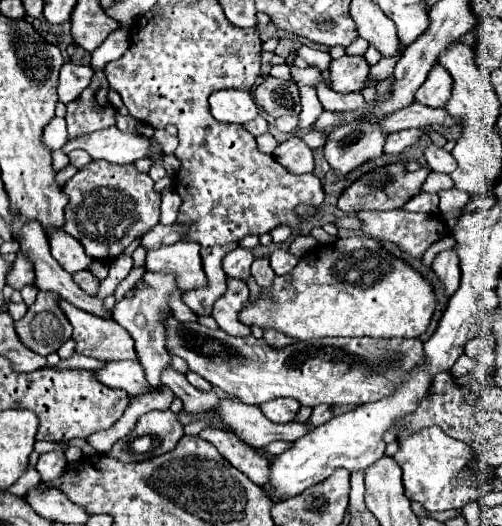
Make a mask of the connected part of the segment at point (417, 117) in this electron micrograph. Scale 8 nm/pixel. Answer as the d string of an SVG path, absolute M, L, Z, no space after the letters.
M412 102L410 106L384 118L380 124L386 132L398 132L406 128L420 128L420 126L432 126L432 124L442 124L446 128L452 128L458 124L458 120L450 116L446 108L428 108L420 102Z

